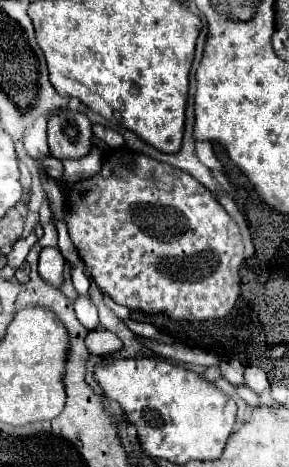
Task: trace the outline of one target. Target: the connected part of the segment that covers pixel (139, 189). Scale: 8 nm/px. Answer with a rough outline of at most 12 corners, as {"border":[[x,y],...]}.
{"border":[[104,153],[72,243],[118,305],[221,319],[242,235],[192,175]]}

